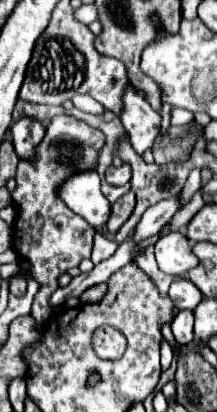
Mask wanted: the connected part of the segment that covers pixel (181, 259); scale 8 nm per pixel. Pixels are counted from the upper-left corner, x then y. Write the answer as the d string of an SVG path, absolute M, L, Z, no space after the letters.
M178 231L158 239L154 249L156 249L158 267L166 275L186 275L190 269L194 269L200 263L200 259L192 251L190 239Z

